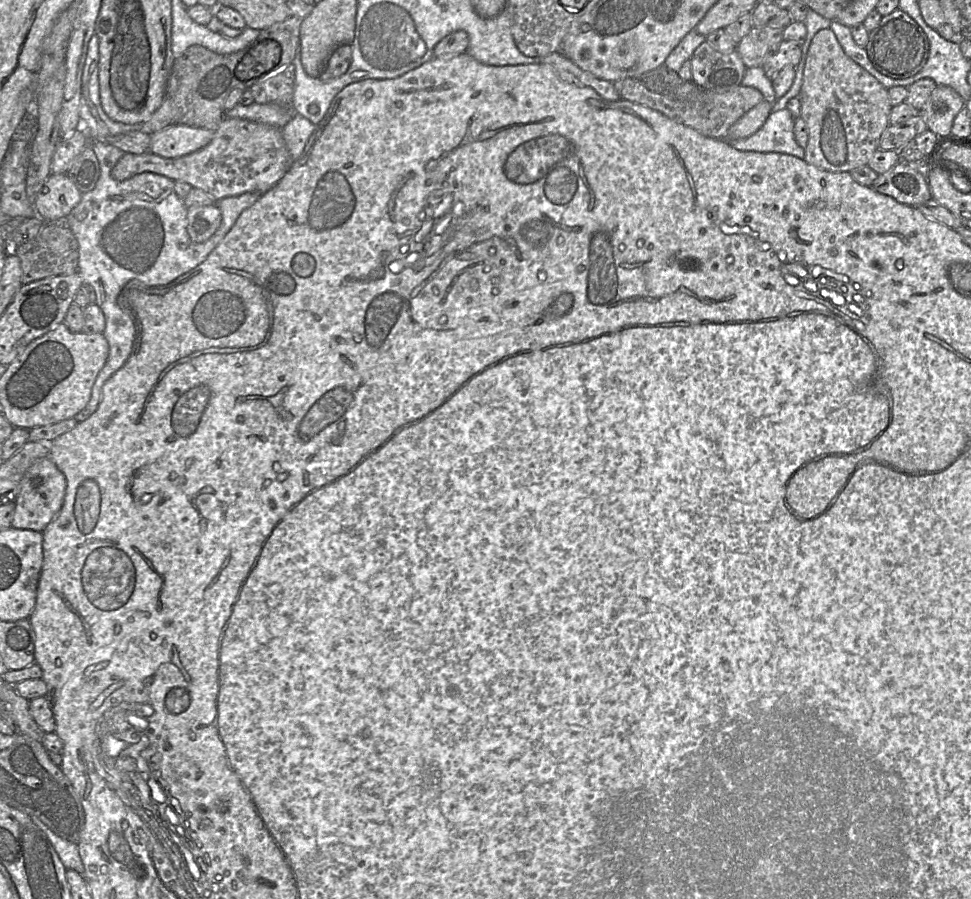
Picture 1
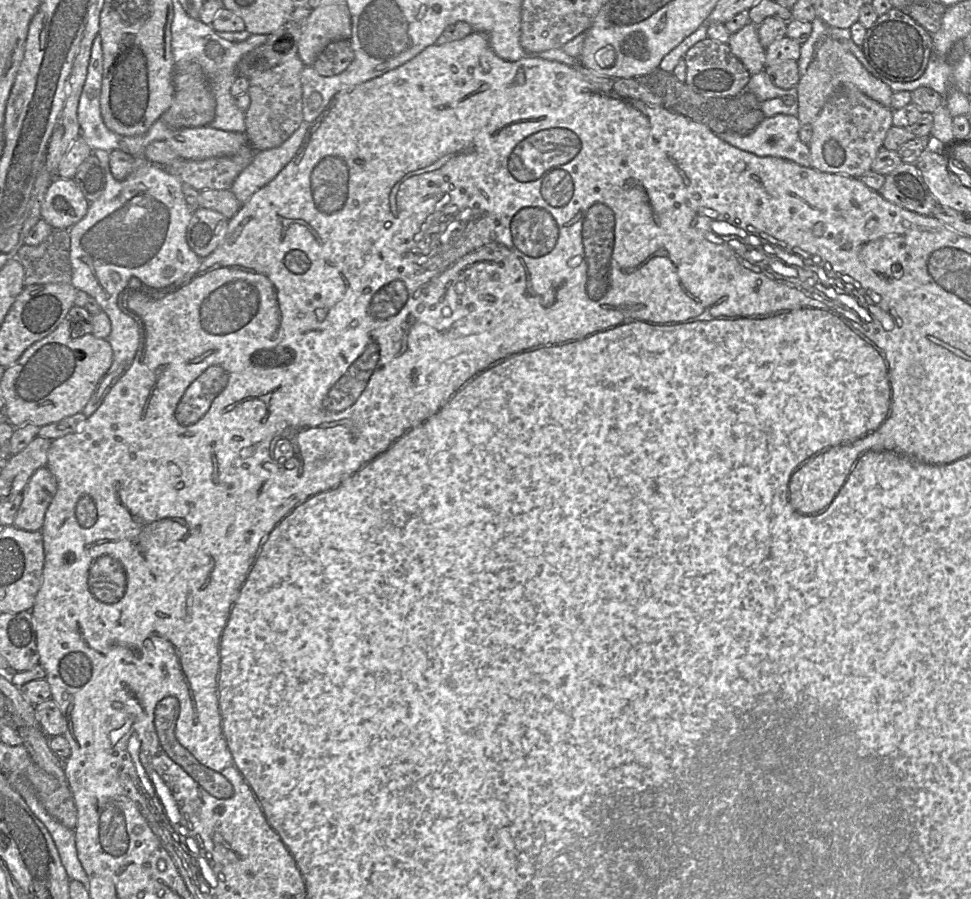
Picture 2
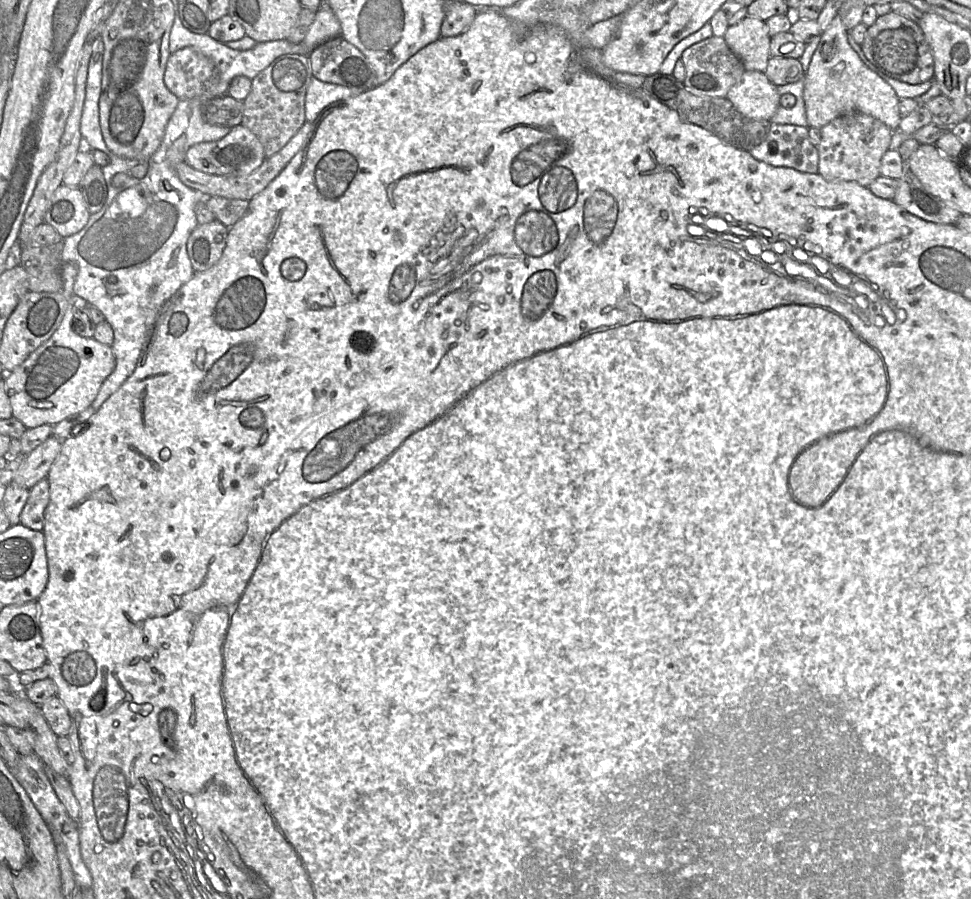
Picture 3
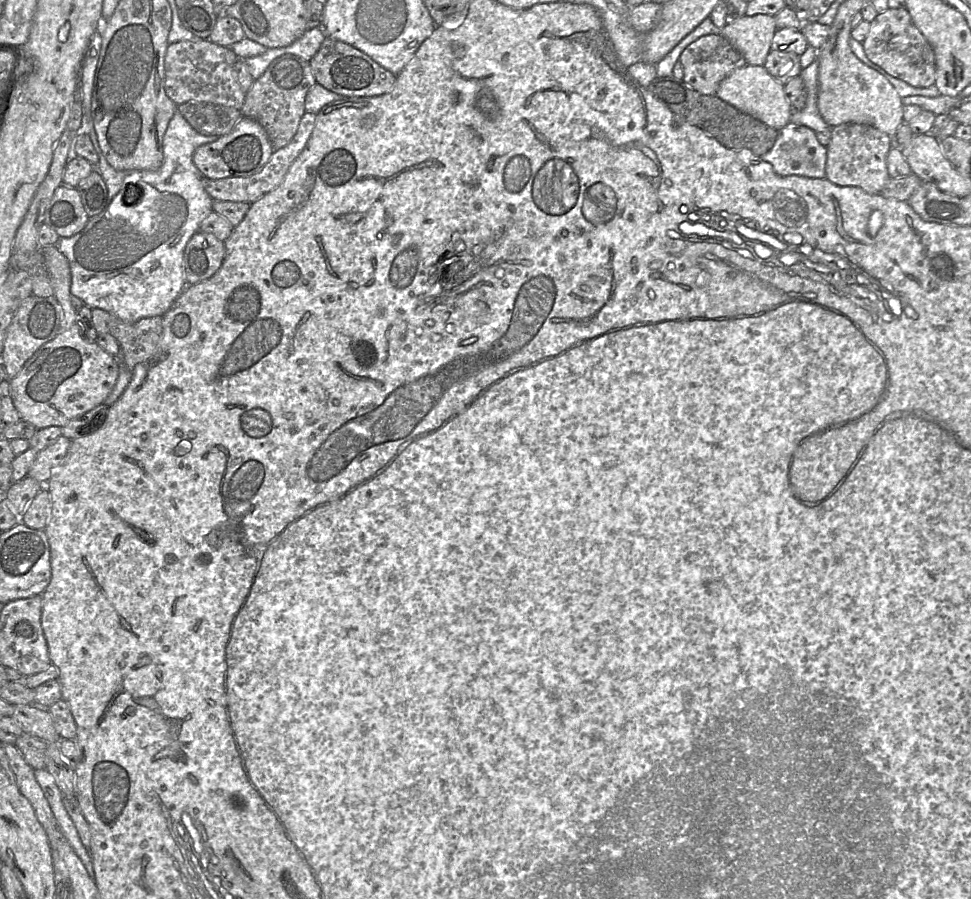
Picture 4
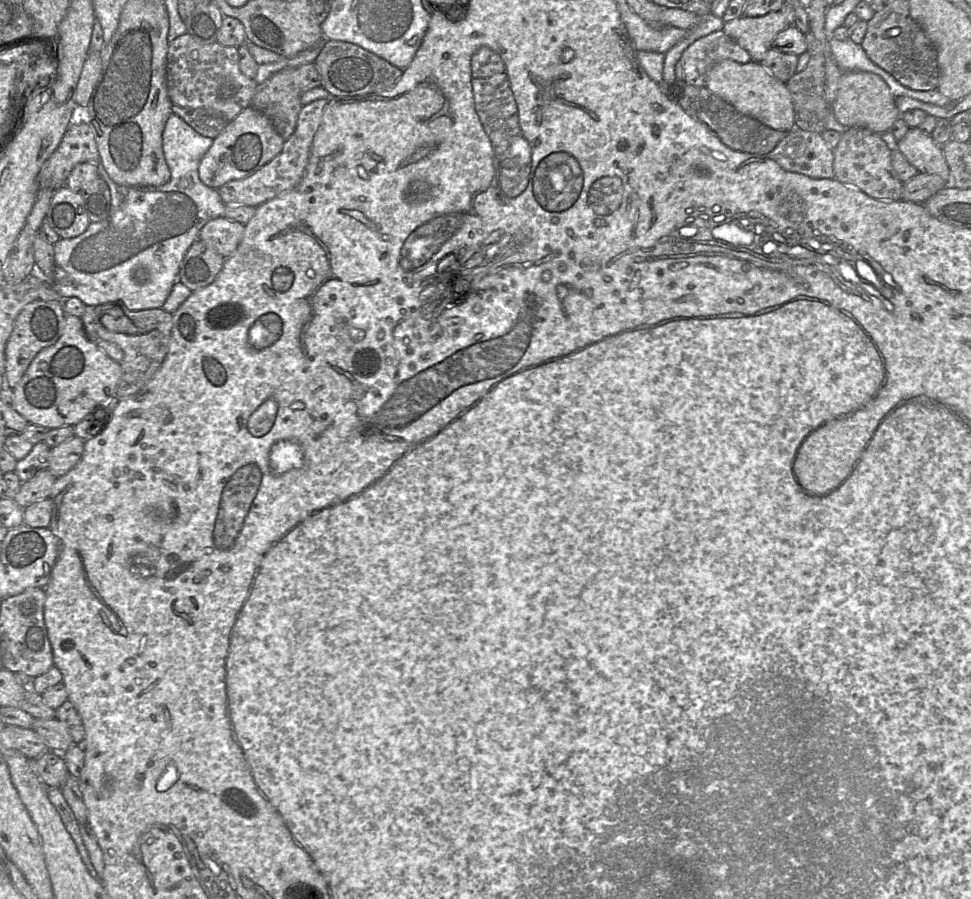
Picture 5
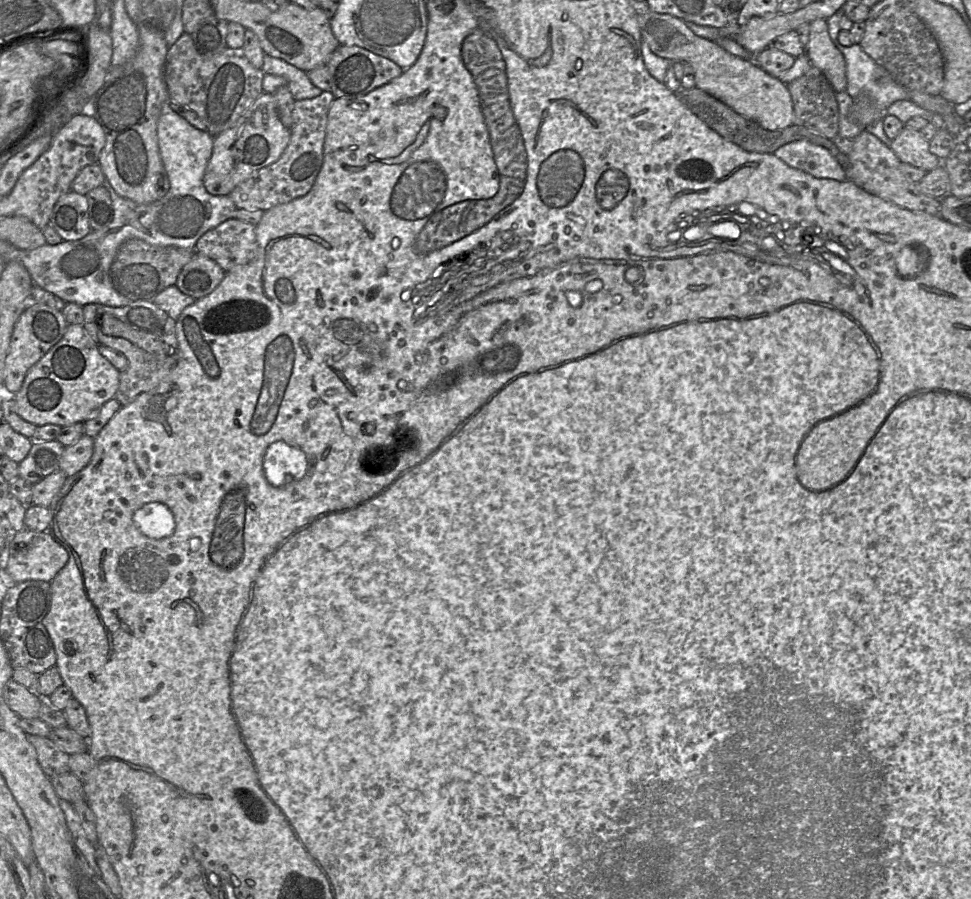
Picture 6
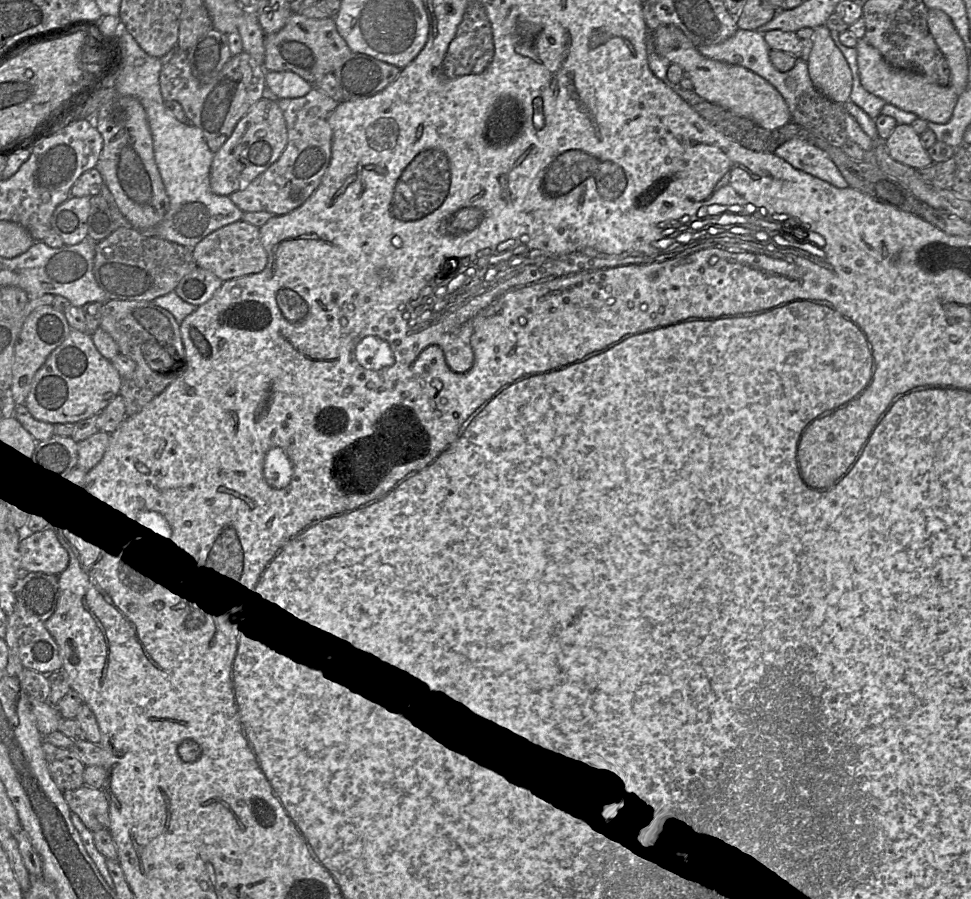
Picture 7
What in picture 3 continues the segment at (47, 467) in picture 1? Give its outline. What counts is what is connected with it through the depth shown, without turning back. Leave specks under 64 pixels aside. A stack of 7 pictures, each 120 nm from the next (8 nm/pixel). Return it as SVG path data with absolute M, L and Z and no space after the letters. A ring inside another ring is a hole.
M40 480L29 491L29 497L20 515L20 524L33 530L43 530L44 513L49 503L49 482Z

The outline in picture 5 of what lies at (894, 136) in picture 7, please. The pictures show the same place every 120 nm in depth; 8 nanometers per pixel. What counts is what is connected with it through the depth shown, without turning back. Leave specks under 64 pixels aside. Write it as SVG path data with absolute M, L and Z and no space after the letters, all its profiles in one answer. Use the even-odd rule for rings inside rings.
M910 128L898 141L897 150L919 173L938 175L946 181L947 185L949 167L942 147L933 141L931 135L924 133L919 128Z

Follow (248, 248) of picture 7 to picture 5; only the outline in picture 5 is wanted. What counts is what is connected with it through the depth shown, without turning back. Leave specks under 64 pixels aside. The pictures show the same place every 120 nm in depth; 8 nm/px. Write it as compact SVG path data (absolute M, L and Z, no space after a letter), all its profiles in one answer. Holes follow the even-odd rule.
M218 217L208 221L199 233L201 239L214 252L224 258L229 257L237 249L245 225L226 217Z

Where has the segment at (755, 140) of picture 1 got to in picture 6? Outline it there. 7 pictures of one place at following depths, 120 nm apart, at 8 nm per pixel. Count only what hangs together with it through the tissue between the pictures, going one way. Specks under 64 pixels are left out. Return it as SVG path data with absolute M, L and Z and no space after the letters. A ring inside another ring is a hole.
M808 140L788 143L773 154L792 168L802 170L815 178L848 180L840 159L826 148Z

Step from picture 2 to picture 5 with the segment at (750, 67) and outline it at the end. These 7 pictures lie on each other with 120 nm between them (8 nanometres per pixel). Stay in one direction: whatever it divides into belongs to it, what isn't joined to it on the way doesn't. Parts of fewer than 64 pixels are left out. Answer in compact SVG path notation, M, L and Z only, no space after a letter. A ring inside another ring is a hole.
M778 11L759 17L742 15L725 22L722 31L746 50L753 61L760 63L772 47L778 33L788 26L786 18Z

